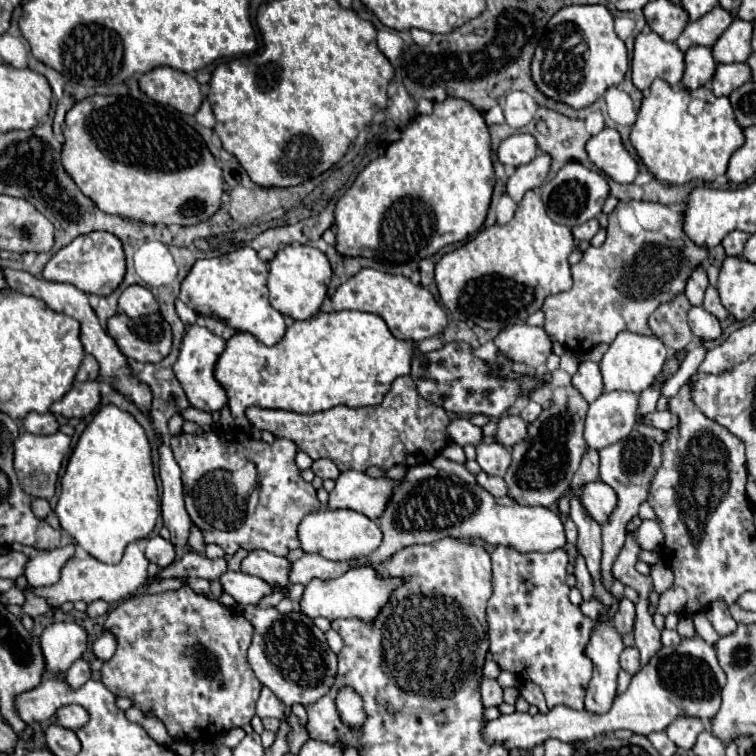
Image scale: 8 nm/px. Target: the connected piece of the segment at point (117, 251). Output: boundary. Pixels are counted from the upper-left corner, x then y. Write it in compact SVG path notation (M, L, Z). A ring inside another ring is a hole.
M90 232L86 236L78 236L68 246L58 250L52 260L46 264L42 276L52 282L68 282L80 288L86 294L108 296L112 294L126 274L126 256L122 250L122 242L118 236L110 232Z

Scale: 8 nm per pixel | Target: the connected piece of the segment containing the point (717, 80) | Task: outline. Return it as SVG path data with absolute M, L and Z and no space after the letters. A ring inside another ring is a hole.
M718 64L712 78L712 92L716 96L730 96L730 92L738 90L748 80L748 64Z

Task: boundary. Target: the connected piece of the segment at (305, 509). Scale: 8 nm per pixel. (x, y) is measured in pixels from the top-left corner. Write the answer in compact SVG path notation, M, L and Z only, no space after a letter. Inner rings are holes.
M180 432L170 438L170 448L182 470L186 510L204 534L206 544L218 544L230 556L240 548L248 552L268 550L276 556L286 556L290 550L300 548L298 524L304 516L318 512L320 502L314 486L300 478L294 464L294 442L278 438L274 444L266 444L262 440L256 442L246 434L204 432L202 436L194 436ZM232 452L256 464L258 484L254 488L254 500L238 500L242 496L236 494L236 488L228 488L224 482L226 478L222 470L228 470Z

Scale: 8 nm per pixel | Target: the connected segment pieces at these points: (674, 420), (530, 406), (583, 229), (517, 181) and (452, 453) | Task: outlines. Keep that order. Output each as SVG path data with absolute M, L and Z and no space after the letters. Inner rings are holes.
M664 410L664 412L652 412L652 414L644 416L642 422L650 424L654 428L660 428L660 430L672 430L678 426L678 416L672 414L670 410Z
M530 400L530 402L528 402L524 408L522 408L520 416L522 416L526 422L534 422L534 420L540 416L540 412L542 412L542 406Z
M588 220L586 224L580 224L580 226L574 226L572 228L572 236L576 240L592 240L592 236L600 230L598 226L598 220Z
M540 154L530 164L524 164L520 168L516 168L516 172L506 182L506 194L514 202L520 202L524 192L536 190L536 188L542 186L542 182L548 176L548 168L550 168L548 154Z
M454 442L448 444L442 452L440 452L446 460L452 460L452 462L458 462L458 464L464 464L466 462L466 456L464 456L464 450L462 446L456 446Z

